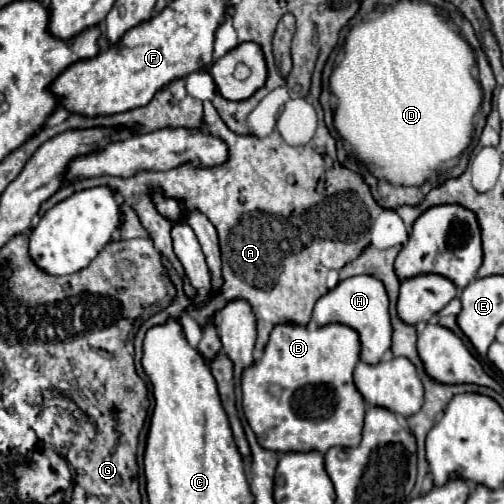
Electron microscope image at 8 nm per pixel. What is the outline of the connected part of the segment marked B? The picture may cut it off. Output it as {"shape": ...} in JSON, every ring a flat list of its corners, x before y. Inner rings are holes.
{"shape":[[285,322,277,324,271,332,271,338,265,346,263,358,243,370,243,412,257,434,257,440,263,448,273,452,307,452,307,450,319,450,327,452,333,446,341,448,353,448,361,442,361,430,363,430,363,418,365,418,365,398,357,390,353,380,353,368,359,362,361,354,361,340,359,334,339,322,315,326,307,324,301,326,297,322],[271,386,277,386,279,392,273,396,269,392]]}

